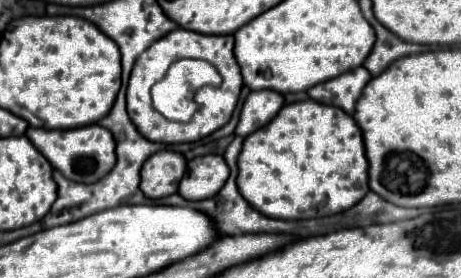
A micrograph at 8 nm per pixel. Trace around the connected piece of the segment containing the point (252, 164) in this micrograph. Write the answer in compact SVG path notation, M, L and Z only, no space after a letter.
M313 99L285 105L269 125L247 135L237 165L237 187L241 195L257 211L275 219L311 219L335 215L353 207L369 193L369 163L361 129L357 127L355 119L345 115L345 111L339 107L329 107Z

